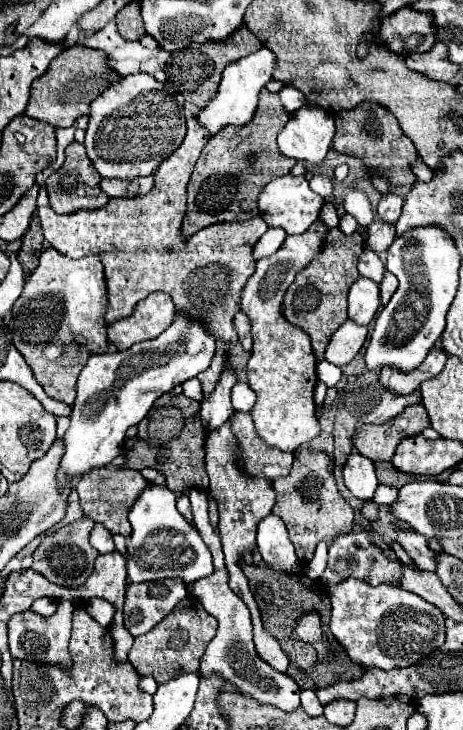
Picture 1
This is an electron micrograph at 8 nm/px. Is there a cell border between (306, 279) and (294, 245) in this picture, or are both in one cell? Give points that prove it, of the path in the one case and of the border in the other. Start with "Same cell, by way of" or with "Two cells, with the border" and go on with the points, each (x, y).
Two cells, with the border (283, 311), (282, 303), (287, 288), (295, 280), (297, 272), (309, 264), (313, 256), (322, 248), (328, 229)

